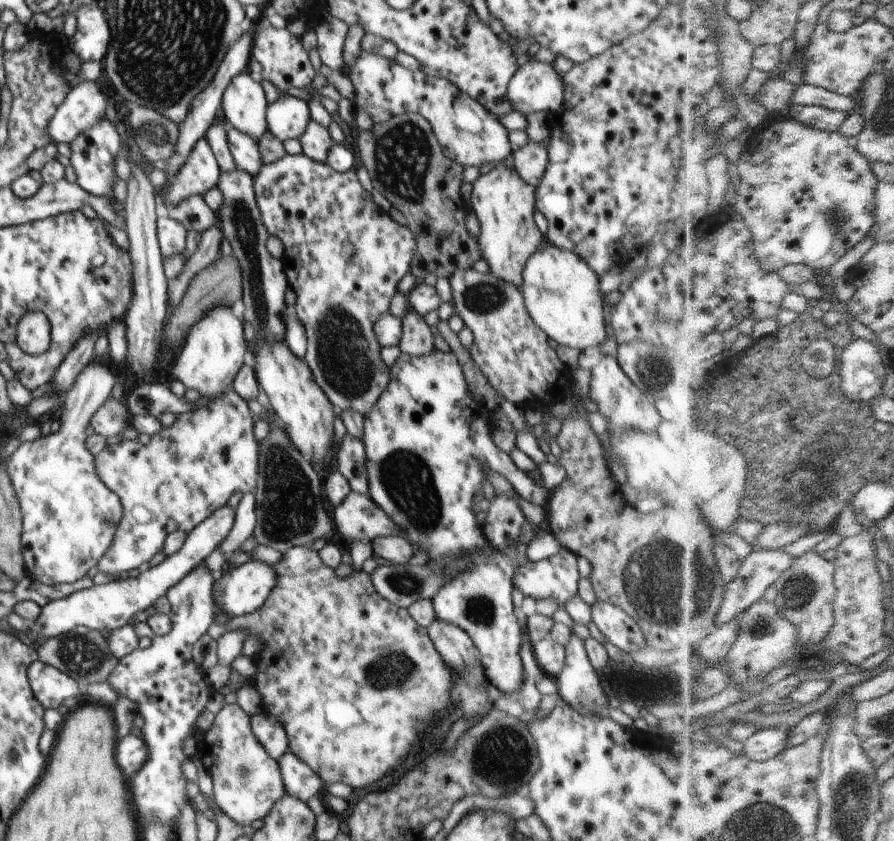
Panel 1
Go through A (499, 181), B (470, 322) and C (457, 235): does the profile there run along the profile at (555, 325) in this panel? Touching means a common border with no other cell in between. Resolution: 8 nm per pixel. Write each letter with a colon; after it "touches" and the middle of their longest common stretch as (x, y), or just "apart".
A: touches (525, 262)
B: touches (530, 316)
C: apart

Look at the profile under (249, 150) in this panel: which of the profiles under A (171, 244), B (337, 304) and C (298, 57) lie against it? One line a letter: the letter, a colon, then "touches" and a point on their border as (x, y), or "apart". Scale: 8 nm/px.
A: apart
B: touches (258, 171)
C: apart

